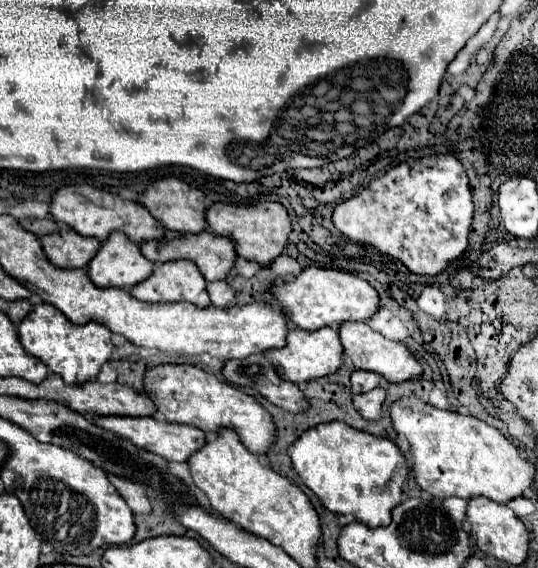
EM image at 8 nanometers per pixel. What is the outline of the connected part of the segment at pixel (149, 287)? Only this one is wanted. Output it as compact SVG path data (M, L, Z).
M190 260L158 264L152 276L136 284L130 294L144 302L192 302L200 308L210 306L206 280Z

